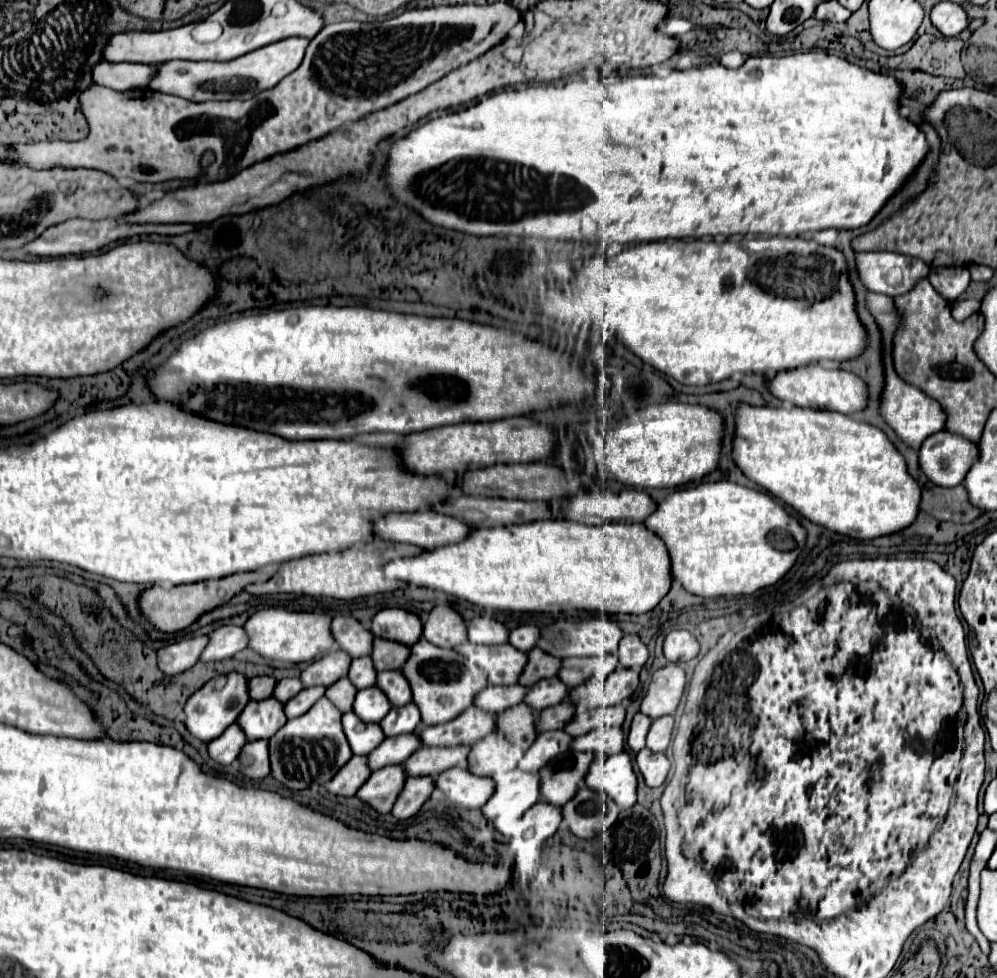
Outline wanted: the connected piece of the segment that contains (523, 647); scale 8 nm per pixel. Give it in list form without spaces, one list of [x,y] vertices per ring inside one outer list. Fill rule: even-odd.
[[[519,626],[509,632],[509,644],[521,652],[529,652],[529,648],[535,646],[537,636],[539,636],[539,630],[535,626]]]

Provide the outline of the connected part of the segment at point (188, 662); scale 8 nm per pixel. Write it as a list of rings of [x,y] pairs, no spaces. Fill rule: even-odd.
[[[207,636],[199,638],[183,638],[171,646],[165,646],[157,650],[157,666],[161,672],[175,676],[185,670],[189,670],[193,664],[197,664],[201,650],[205,648]]]

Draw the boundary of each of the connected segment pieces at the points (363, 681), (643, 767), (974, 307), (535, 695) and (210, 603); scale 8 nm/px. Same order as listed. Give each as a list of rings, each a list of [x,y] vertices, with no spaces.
[[[369,656],[365,658],[355,658],[351,662],[351,668],[349,668],[349,680],[351,684],[357,688],[357,690],[363,690],[363,688],[371,688],[375,686],[375,668],[373,668],[373,662]]]
[[[649,748],[639,750],[635,756],[635,762],[637,762],[637,768],[647,786],[661,786],[667,778],[669,766],[671,766],[671,762],[667,760],[665,754],[651,752]]]
[[[957,300],[951,304],[951,314],[955,320],[965,320],[969,314],[979,310],[979,300]]]
[[[545,678],[545,680],[535,682],[527,690],[523,702],[533,710],[543,710],[549,706],[557,706],[559,702],[565,700],[565,696],[567,696],[567,686],[561,684],[561,680]]]
[[[243,572],[243,574],[225,576],[219,580],[205,580],[205,582],[173,586],[173,588],[151,586],[139,594],[139,608],[141,608],[143,616],[151,622],[151,626],[157,628],[159,632],[177,632],[177,630],[183,630],[189,624],[193,624],[203,612],[209,612],[209,610],[221,606],[223,602],[231,600],[235,596],[235,592],[245,588],[247,584],[267,580],[267,578],[269,578],[269,574],[265,574],[265,572]]]

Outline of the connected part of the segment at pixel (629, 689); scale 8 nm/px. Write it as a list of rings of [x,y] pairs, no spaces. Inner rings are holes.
[[[617,668],[609,678],[607,678],[607,696],[613,704],[619,704],[621,700],[629,698],[637,686],[637,672],[629,668]]]

